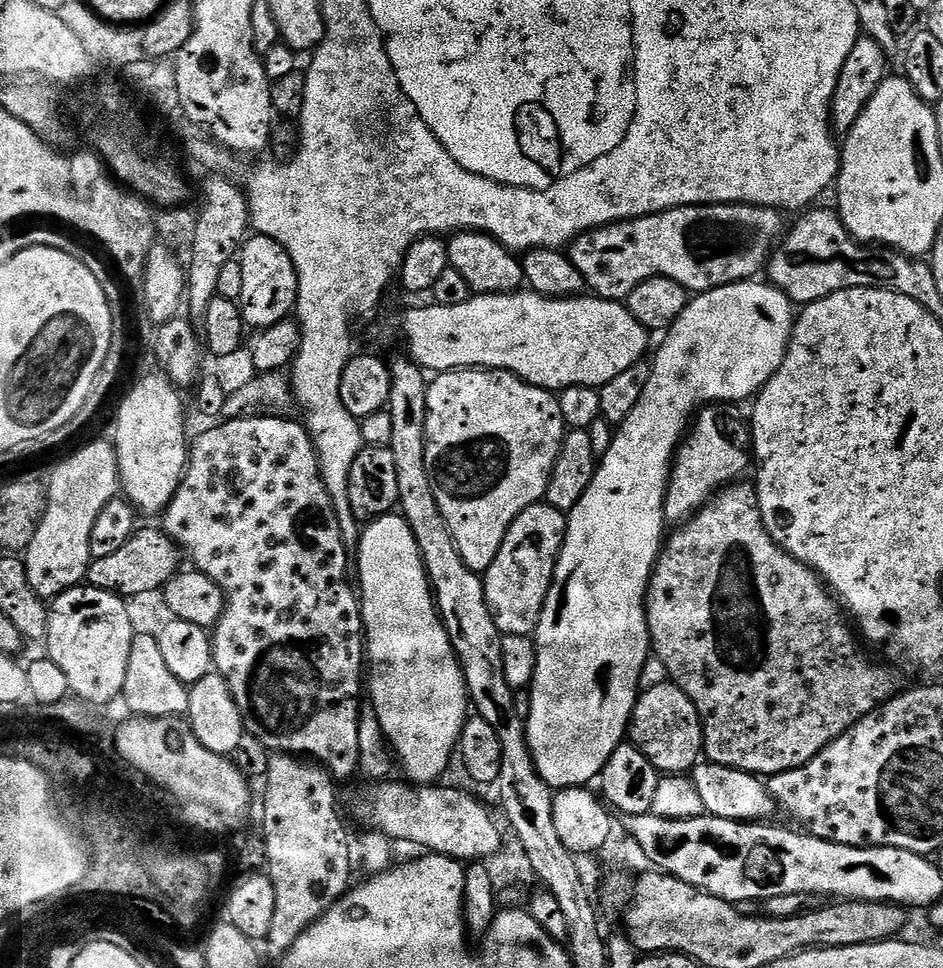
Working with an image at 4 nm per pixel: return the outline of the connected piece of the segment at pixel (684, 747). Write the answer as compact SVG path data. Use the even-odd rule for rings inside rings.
M663 682L653 688L645 687L636 698L636 705L632 711L632 722L628 725L628 736L631 743L650 758L657 772L661 774L688 774L697 764L701 763L704 756L704 724L700 721L700 715L696 704L677 684Z

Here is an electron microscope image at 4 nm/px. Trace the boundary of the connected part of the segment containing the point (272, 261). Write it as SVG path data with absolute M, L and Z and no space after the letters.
M256 234L244 241L238 259L242 266L242 294L238 303L245 325L252 330L263 330L289 319L296 308L298 294L298 278L290 254L274 238Z

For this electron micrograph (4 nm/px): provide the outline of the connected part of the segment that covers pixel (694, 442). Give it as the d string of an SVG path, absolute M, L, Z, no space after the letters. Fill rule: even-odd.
M705 406L697 411L694 423L689 427L681 445L676 450L672 462L672 477L668 480L668 493L664 503L664 518L669 525L679 526L696 515L721 488L739 481L740 476L747 470L748 464L753 463L752 434L747 423L744 424L736 416L731 416L729 409L724 406Z

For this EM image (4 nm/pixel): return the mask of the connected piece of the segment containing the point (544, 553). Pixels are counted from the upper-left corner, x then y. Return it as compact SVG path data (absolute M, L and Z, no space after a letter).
M547 502L522 510L506 530L502 546L482 574L486 606L501 636L532 636L542 618L546 598L554 578L556 563L566 538L568 517Z

